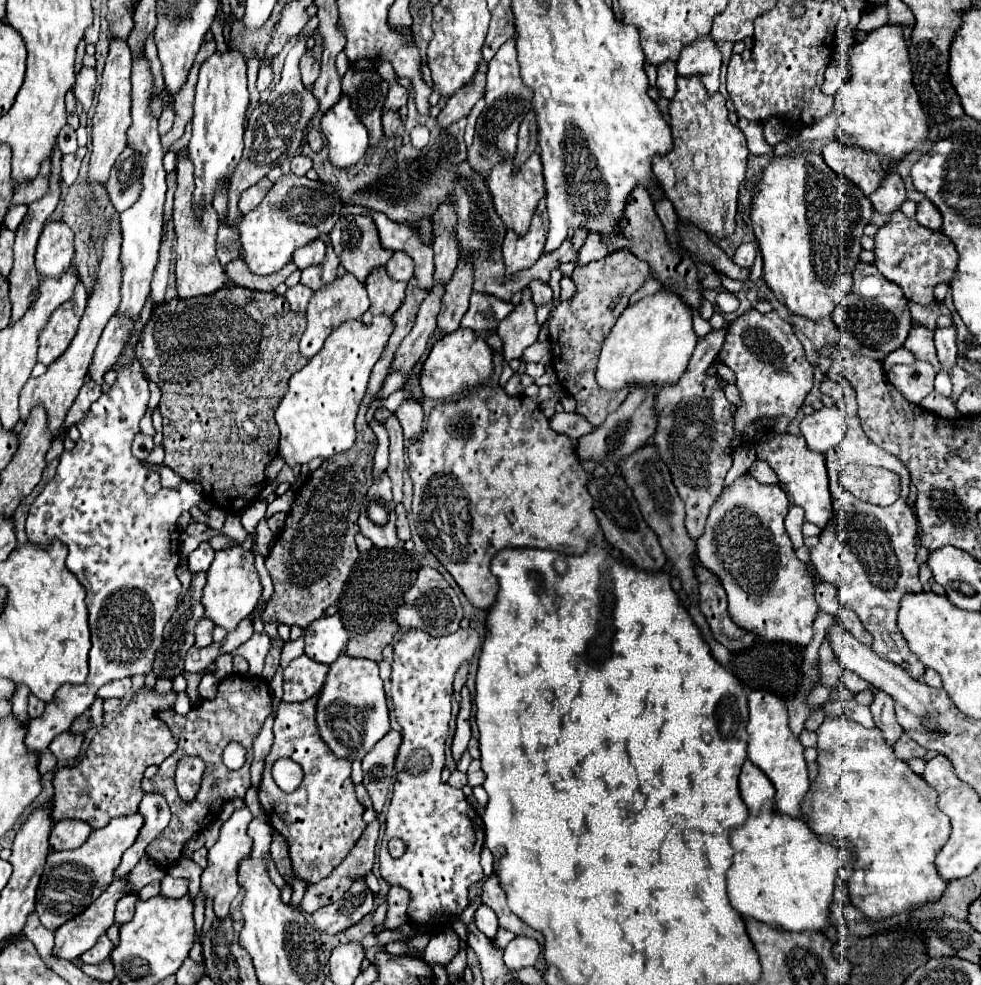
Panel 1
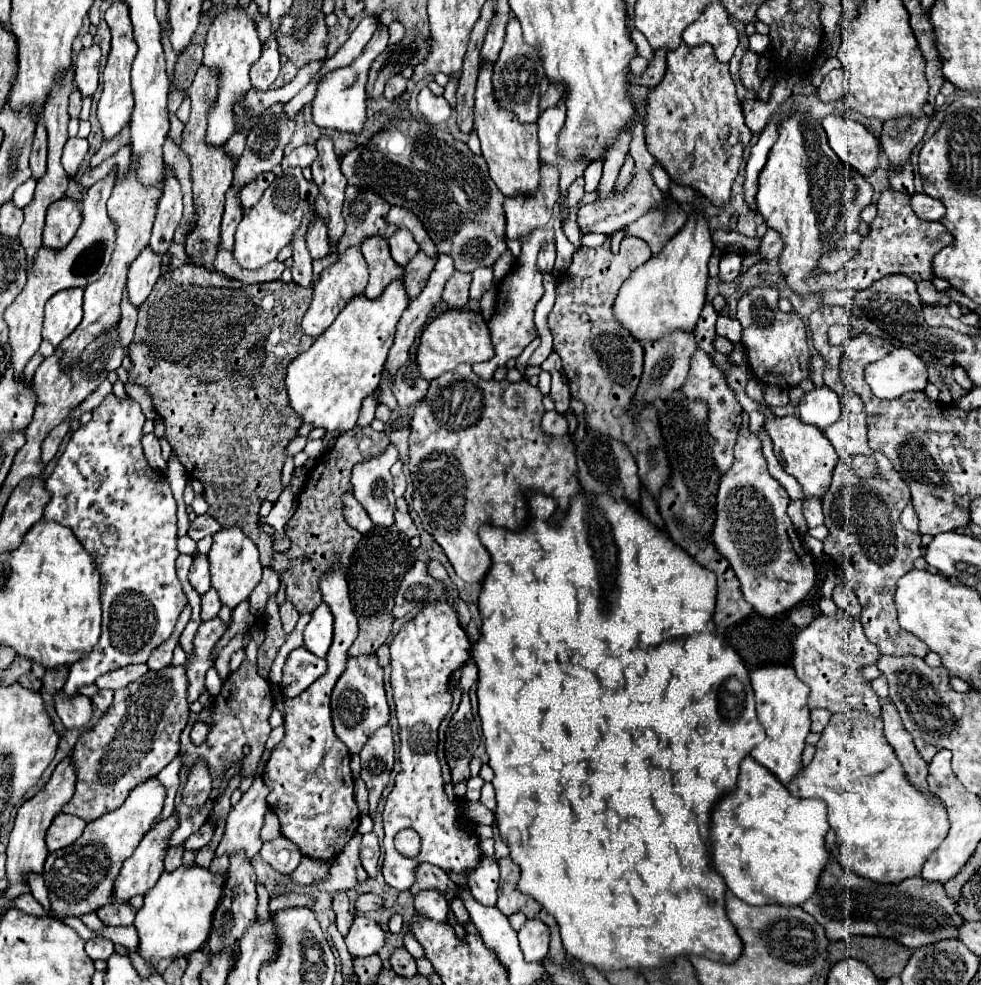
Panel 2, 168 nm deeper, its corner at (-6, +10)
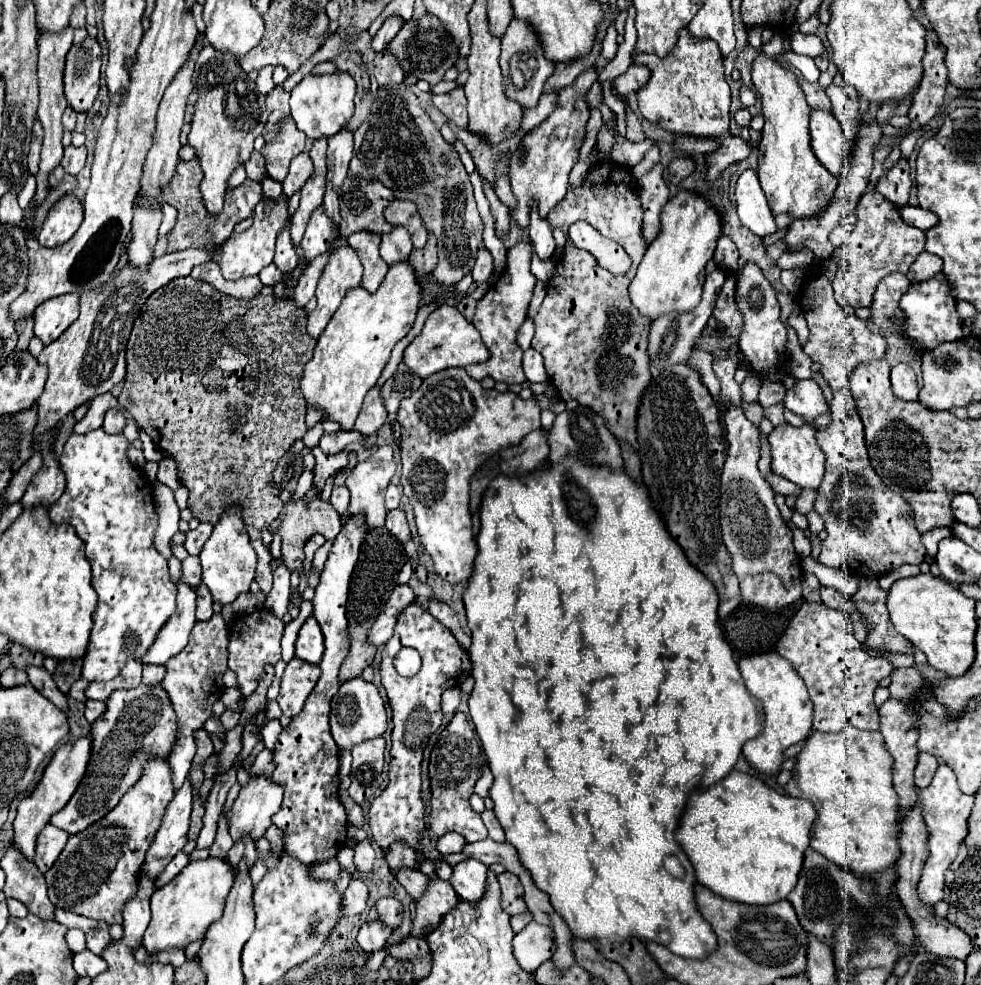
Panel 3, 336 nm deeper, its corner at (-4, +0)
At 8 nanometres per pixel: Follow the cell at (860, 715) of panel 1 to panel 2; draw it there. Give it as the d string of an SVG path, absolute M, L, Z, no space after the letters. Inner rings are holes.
M838 609L832 617L814 617L814 621L794 637L792 665L798 677L810 687L810 709L828 709L830 713L860 709L880 715L880 699L870 689L870 681L860 675L862 667L876 663L880 657L882 653L866 639L860 621L852 619L844 609Z

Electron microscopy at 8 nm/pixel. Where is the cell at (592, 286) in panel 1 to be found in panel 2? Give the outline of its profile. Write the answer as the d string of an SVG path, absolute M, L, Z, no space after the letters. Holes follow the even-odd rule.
M610 235L598 249L576 249L570 267L558 277L556 303L548 315L548 329L554 337L554 351L562 359L570 395L572 399L582 401L586 407L584 415L588 427L626 443L636 459L642 485L654 499L658 499L660 487L670 477L658 413L654 405L648 405L632 415L632 401L642 375L644 349L612 317L612 305L620 285L630 277L632 269L640 267L650 257L652 253L648 243L630 235L622 237L618 255L614 255L610 249Z

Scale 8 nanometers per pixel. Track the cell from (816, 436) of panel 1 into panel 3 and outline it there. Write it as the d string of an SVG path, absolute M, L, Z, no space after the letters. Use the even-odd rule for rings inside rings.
M814 379L796 381L796 385L790 391L786 391L784 407L800 415L808 425L814 425L814 421L820 415L828 413L828 401Z

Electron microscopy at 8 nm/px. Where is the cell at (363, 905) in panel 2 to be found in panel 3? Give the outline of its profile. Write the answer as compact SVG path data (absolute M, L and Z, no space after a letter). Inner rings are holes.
M382 897L376 903L376 911L378 919L392 929L396 929L402 923L402 905L394 897Z

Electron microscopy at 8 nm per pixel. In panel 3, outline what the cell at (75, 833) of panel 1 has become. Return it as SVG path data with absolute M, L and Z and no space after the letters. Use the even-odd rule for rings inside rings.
M50 823L42 829L42 833L38 835L38 841L36 841L36 857L34 857L34 863L42 873L46 873L46 869L50 869L52 863L58 859L58 855L62 853L62 849L68 843L68 837L70 837L70 833L60 831L58 827L54 827Z

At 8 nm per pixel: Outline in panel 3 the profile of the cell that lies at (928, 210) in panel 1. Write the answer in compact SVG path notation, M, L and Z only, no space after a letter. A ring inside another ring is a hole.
M904 205L900 209L900 215L902 215L902 219L906 219L906 223L910 223L910 225L922 229L922 231L932 229L938 223L938 217L934 213L930 213L930 211L926 211L926 209L922 209L922 207Z

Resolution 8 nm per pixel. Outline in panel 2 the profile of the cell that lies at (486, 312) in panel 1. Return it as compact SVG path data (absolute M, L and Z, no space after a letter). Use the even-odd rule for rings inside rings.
M476 269L470 285L470 299L480 299L492 285L492 269Z

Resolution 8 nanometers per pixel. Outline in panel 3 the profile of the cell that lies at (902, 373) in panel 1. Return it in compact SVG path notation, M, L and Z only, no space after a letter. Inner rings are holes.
M908 363L894 365L892 373L890 373L890 381L892 381L892 393L898 399L904 399L904 401L916 401L918 399L916 373L910 369Z

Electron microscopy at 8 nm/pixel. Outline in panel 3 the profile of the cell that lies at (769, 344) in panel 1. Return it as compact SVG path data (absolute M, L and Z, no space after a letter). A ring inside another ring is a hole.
M748 263L742 269L742 275L738 275L736 305L744 317L744 327L740 333L738 347L744 353L744 357L750 361L750 369L756 373L780 369L788 355L788 337L786 337L786 327L780 321L780 303L778 303L776 291L768 283L768 279L762 275L760 267L754 267Z

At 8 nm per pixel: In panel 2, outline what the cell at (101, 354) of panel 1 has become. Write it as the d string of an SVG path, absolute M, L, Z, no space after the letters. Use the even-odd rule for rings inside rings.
M150 245L132 261L128 269L128 299L132 305L140 307L146 297L150 295L156 279L160 277L160 267L162 267L162 255L152 253Z

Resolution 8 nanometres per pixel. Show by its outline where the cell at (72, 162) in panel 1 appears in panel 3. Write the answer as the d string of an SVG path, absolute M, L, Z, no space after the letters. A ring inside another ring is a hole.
M70 145L70 147L64 149L62 167L64 167L66 173L70 173L70 175L78 175L78 173L82 171L84 163L86 163L86 147L84 147L84 145L82 145L82 147L74 147L74 145Z

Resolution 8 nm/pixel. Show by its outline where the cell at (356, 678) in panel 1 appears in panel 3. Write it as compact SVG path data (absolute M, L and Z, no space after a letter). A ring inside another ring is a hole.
M362 677L344 681L338 693L332 697L332 711L330 711L330 729L336 745L344 751L350 751L362 741L380 737L386 731L386 727L388 727L388 719L384 711L384 701L376 685L370 681L364 681Z

